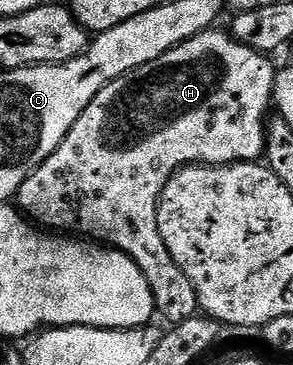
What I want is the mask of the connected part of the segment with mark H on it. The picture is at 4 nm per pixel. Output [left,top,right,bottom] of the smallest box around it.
[17,30,277,325]

